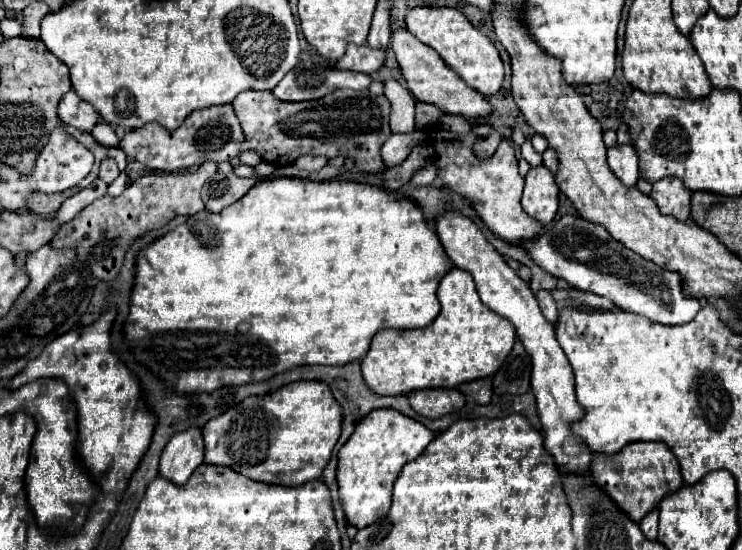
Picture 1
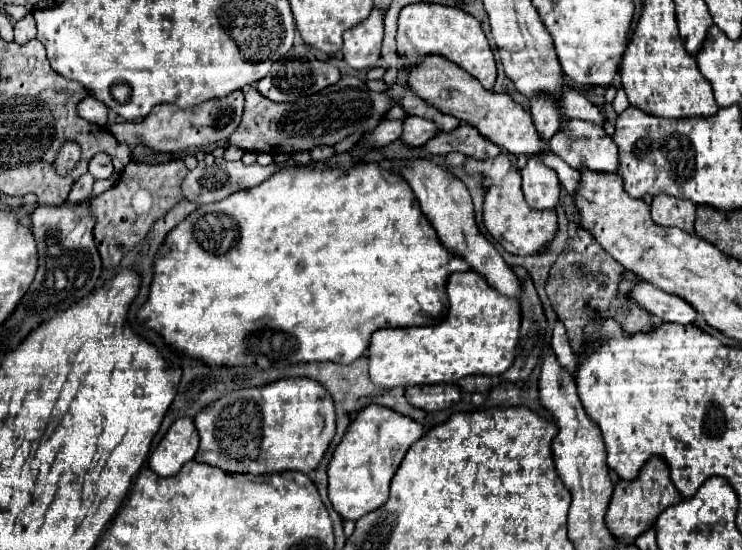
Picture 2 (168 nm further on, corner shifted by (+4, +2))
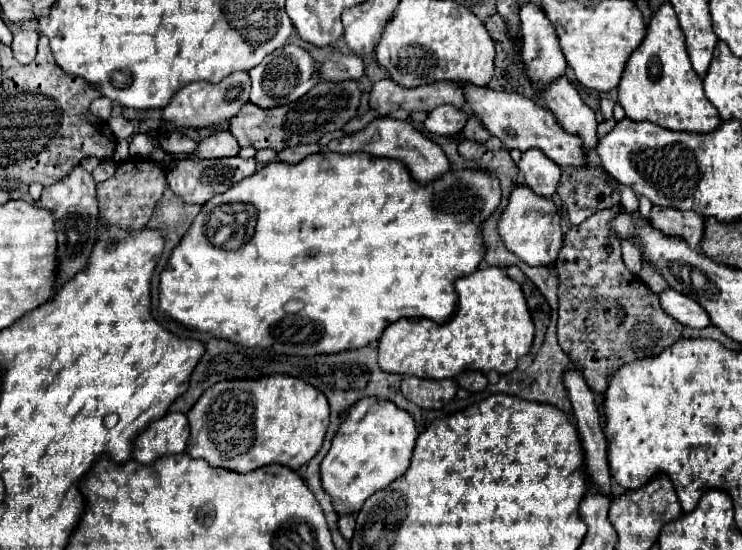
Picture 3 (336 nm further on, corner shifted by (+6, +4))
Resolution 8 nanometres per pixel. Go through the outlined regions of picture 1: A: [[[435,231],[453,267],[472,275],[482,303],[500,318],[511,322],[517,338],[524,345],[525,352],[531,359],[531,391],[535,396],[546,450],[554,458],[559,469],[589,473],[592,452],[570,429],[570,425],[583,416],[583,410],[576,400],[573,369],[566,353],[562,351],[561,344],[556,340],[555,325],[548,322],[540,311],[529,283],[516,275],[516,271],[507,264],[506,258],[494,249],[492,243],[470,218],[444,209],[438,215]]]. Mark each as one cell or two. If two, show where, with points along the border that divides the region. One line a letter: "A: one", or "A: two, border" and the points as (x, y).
A: one

